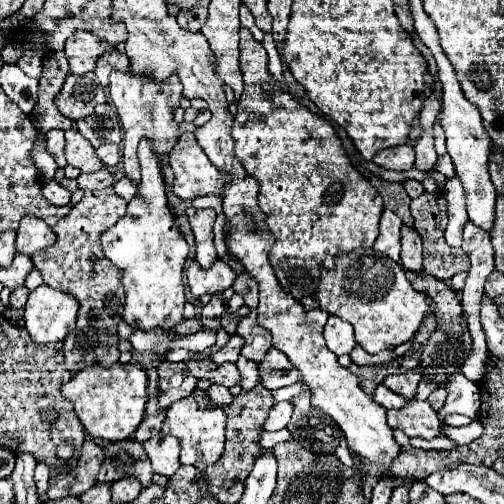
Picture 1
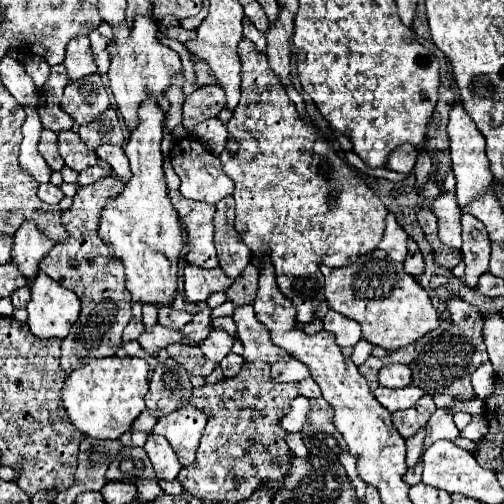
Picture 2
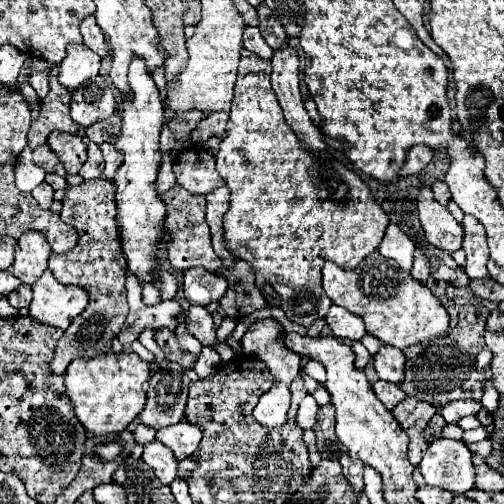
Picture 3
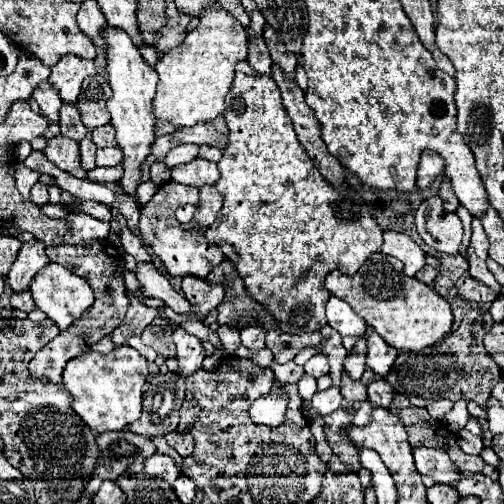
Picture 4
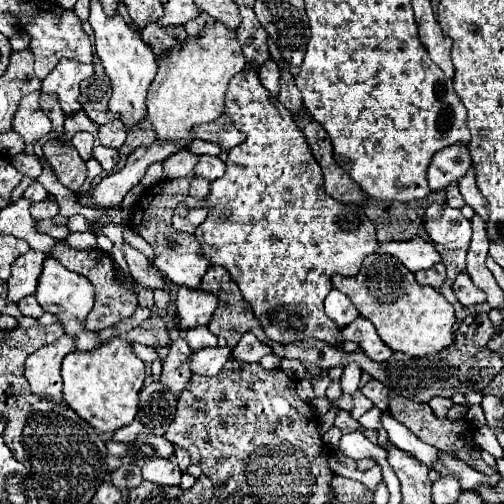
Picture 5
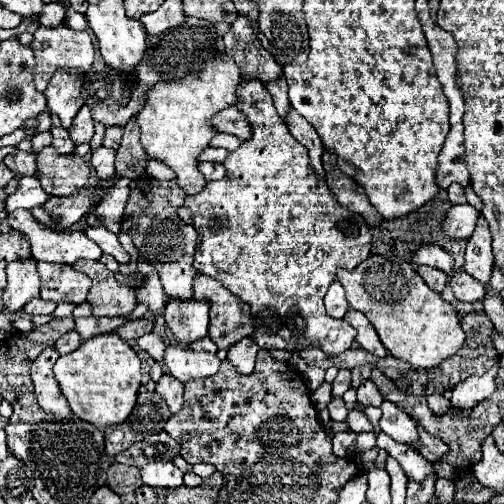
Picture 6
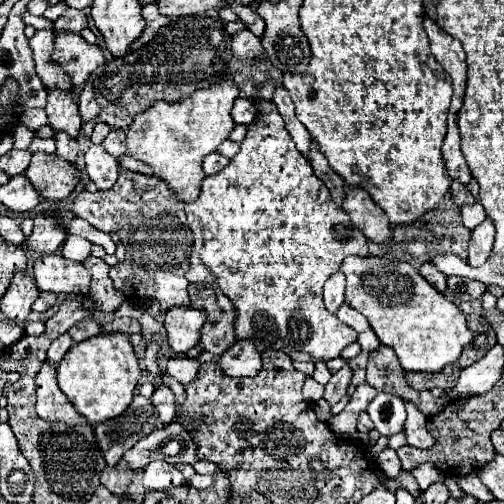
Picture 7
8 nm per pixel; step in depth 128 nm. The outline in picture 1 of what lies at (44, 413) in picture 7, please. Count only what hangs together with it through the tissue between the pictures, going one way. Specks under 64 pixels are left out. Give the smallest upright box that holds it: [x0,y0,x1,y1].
[32,188,126,374]

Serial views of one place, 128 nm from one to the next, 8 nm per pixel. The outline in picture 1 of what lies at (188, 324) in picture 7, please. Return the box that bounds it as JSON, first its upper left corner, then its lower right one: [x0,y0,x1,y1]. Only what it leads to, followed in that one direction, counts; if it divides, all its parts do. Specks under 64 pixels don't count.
[186,260,236,298]

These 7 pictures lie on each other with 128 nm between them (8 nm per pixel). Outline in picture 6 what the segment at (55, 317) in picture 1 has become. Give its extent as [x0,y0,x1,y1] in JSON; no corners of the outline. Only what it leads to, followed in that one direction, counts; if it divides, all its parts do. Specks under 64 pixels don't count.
[38,262,90,354]

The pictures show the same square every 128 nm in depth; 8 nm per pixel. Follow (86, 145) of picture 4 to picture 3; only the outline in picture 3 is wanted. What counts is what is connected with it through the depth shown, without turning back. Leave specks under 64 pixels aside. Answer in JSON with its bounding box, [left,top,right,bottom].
[80,142,104,180]

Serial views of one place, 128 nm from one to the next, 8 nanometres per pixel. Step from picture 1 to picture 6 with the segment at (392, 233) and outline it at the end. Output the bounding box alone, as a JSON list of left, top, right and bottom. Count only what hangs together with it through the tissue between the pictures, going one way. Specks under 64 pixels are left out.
[412,244,452,272]

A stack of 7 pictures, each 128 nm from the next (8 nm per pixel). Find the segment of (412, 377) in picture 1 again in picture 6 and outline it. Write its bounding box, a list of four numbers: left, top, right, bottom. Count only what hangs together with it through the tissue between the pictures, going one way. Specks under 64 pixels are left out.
[344,310,388,358]

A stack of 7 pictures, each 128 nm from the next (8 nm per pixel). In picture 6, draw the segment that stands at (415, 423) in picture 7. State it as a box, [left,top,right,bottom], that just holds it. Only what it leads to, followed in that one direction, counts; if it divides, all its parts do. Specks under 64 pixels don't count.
[418,428,448,462]

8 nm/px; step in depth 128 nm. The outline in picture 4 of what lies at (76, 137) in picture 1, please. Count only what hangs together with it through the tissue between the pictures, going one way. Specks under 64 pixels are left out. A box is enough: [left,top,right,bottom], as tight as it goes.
[44,136,86,178]

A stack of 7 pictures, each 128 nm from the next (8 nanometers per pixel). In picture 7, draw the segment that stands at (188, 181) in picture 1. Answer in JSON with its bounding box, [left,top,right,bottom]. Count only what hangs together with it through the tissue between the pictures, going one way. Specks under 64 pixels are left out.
[204,152,230,176]

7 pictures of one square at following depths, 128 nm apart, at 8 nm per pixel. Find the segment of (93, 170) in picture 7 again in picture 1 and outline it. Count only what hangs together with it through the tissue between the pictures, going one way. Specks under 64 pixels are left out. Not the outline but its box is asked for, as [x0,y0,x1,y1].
[96,144,136,202]

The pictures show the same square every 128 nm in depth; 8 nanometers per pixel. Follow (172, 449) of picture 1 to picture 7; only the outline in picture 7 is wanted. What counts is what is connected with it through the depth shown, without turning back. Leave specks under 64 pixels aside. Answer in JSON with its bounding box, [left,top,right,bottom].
[144,462,186,490]

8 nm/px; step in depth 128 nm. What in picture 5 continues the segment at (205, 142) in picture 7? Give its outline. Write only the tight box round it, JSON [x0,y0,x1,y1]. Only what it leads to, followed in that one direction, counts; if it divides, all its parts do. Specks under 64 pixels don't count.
[146,22,246,200]

